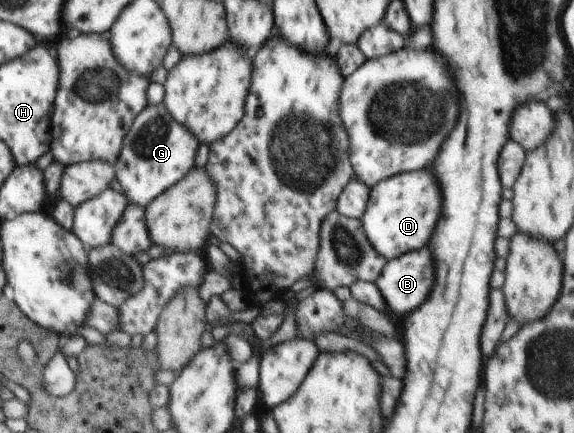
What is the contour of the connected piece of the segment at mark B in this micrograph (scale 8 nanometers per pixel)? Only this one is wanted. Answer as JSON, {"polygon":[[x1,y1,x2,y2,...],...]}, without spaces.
{"polygon":[[423,247,419,251,411,251,407,255,389,260,384,269,381,270,381,275,378,275,375,283,383,293,391,311,397,313,397,315,405,315,405,313,411,313,413,309,417,309,427,299,427,295,433,287,433,281,435,281,433,257,431,257,429,247]]}

